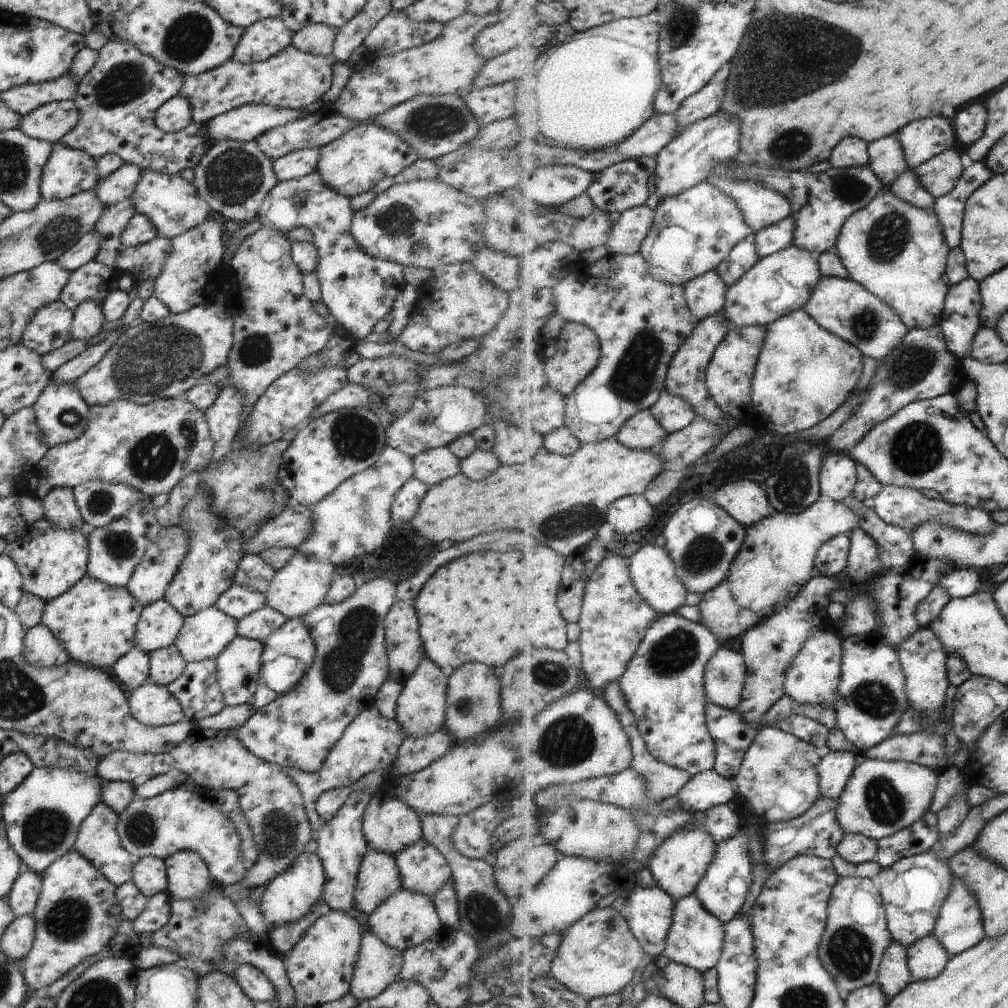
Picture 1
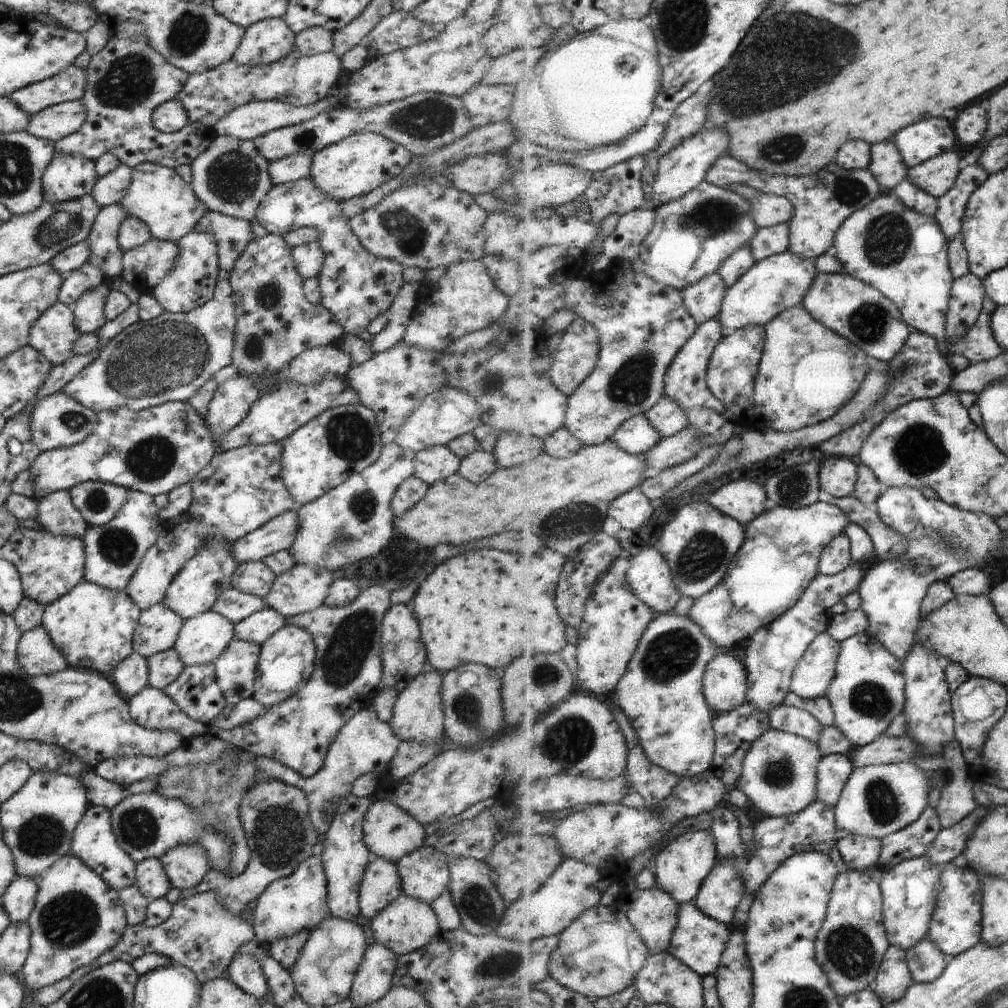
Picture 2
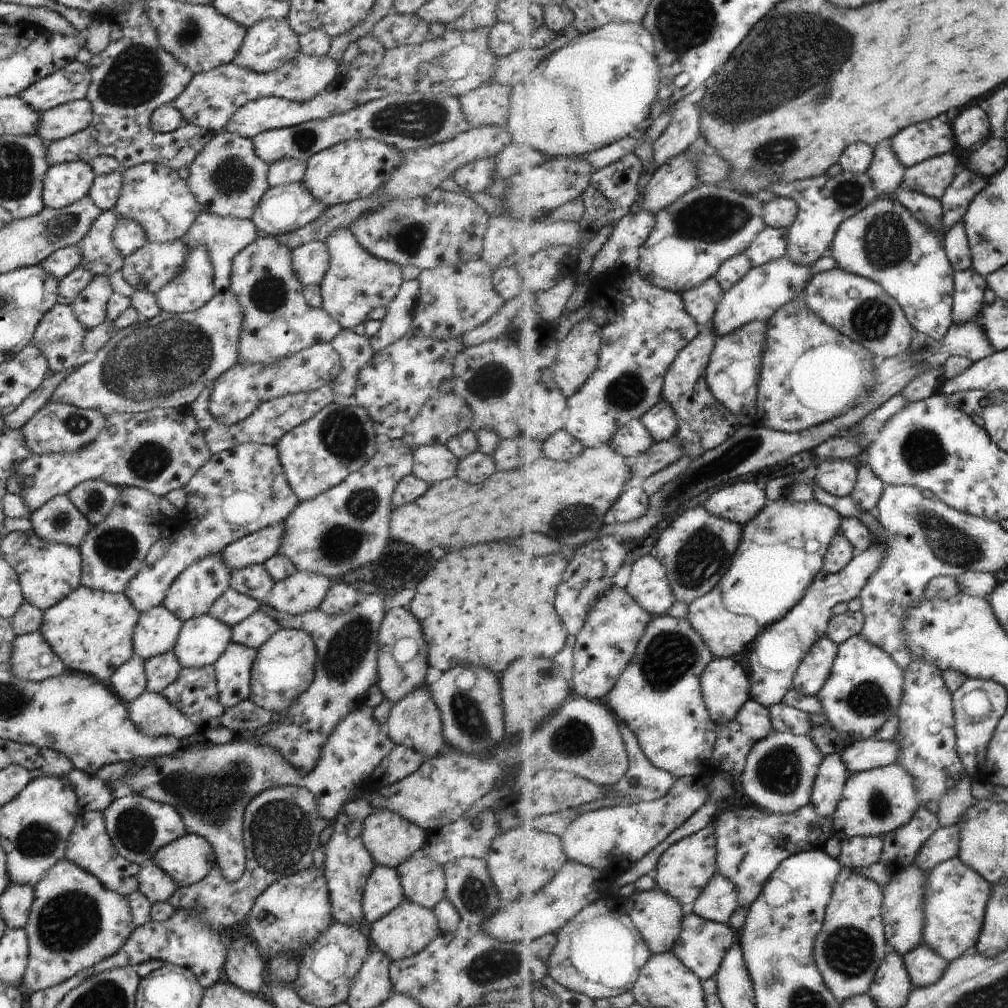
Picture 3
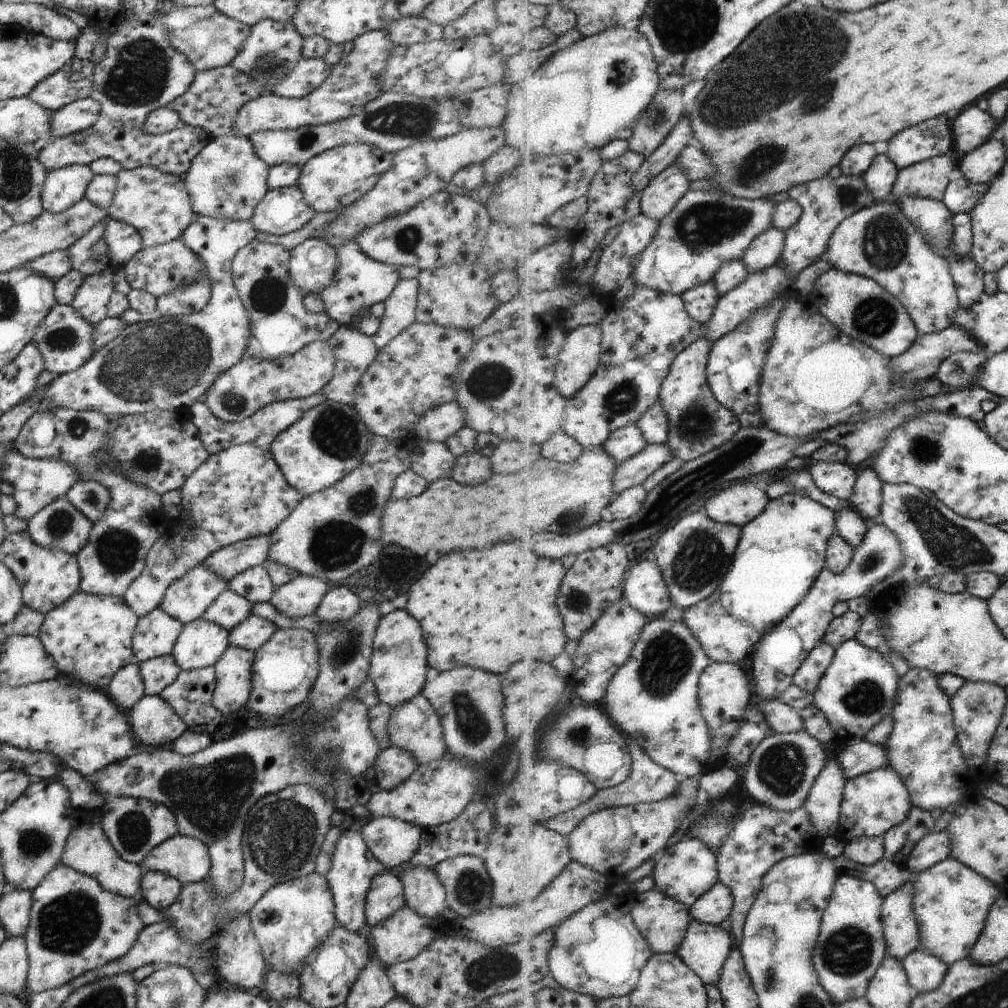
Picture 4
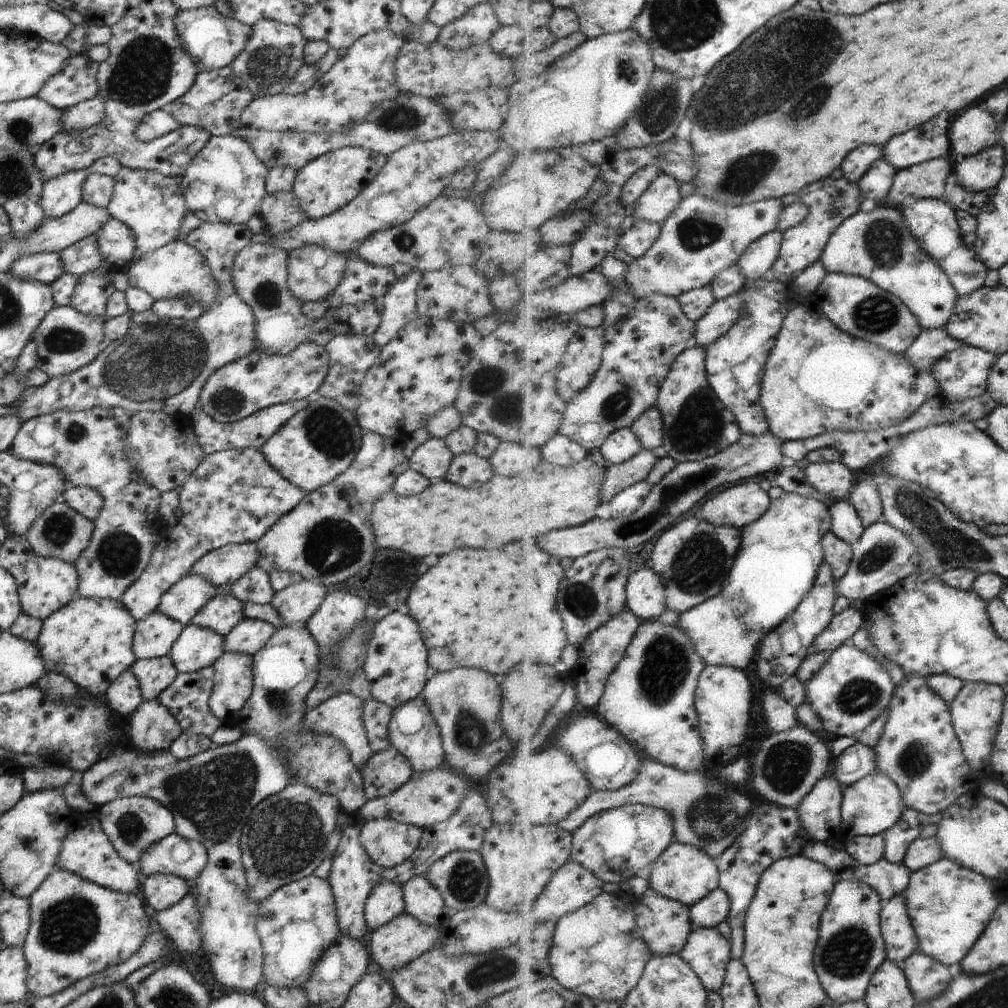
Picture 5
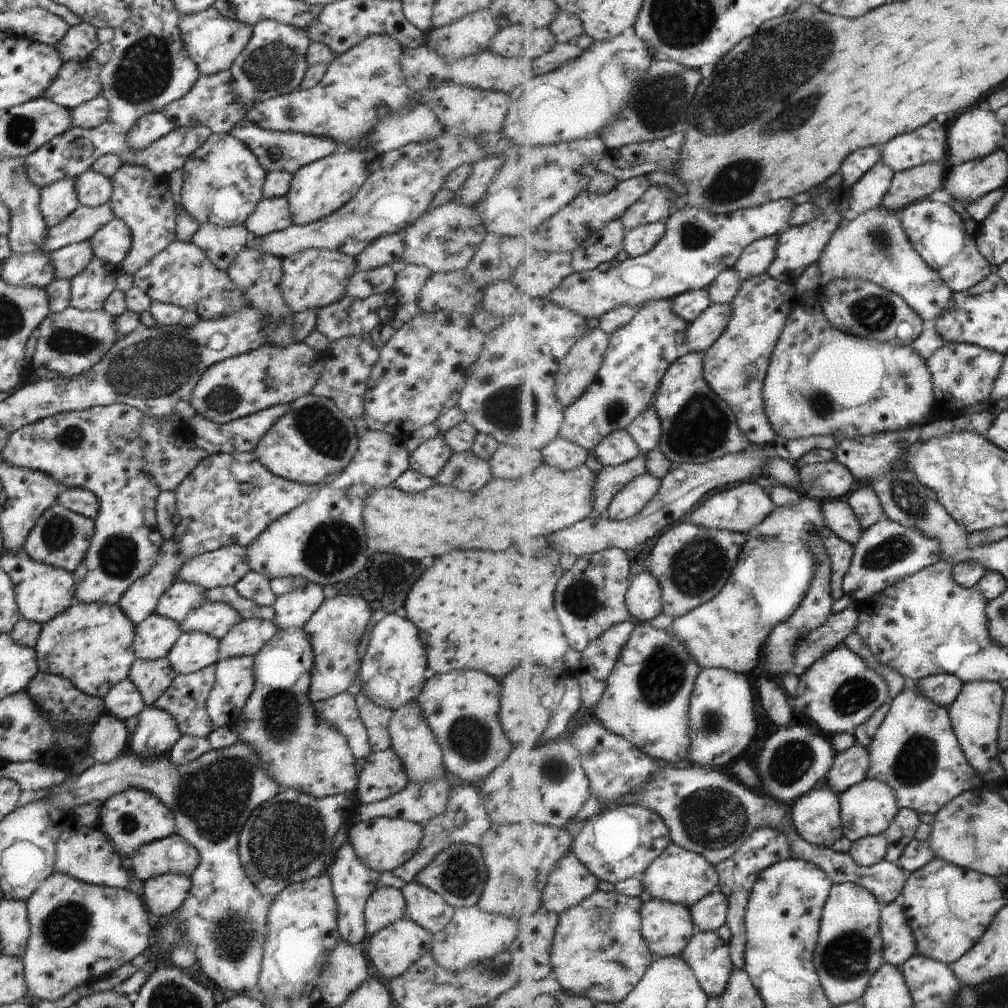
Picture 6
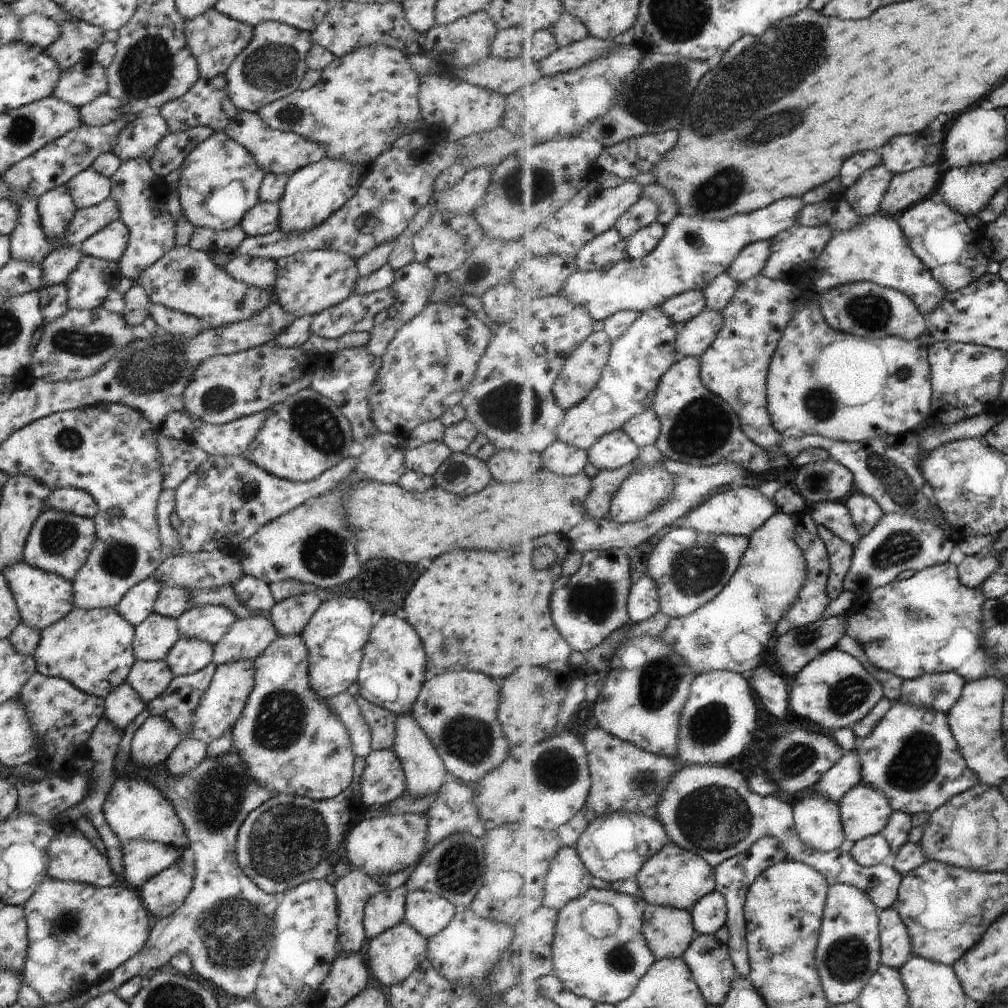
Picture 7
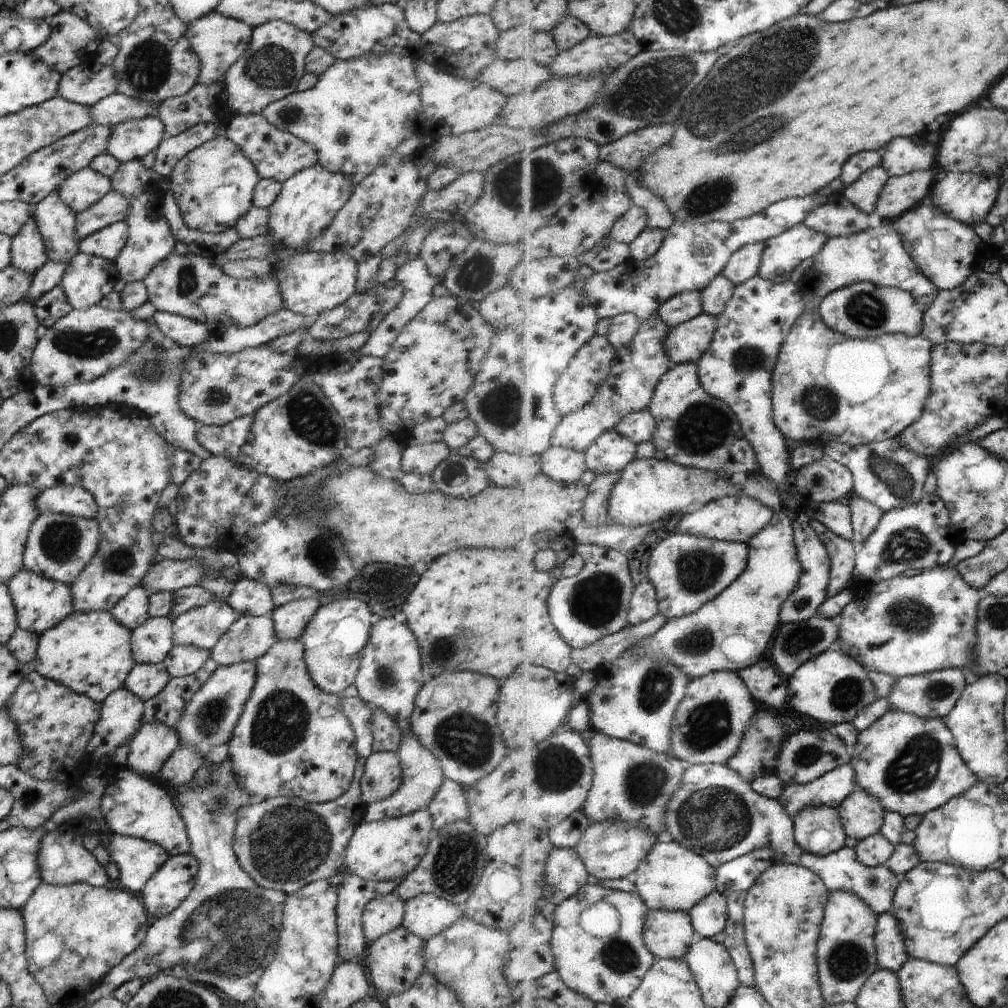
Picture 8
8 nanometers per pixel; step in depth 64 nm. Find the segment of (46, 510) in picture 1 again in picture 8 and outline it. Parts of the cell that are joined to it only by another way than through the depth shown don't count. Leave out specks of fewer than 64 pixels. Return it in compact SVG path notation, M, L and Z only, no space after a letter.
M38 514L27 532L23 544L21 569L71 586L79 571L87 566L99 546L99 528L94 519L75 518L60 514Z

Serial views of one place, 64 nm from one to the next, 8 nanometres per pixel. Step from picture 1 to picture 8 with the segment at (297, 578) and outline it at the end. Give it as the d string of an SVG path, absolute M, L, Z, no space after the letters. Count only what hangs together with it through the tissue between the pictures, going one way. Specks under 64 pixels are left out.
M311 597L292 600L277 608L273 607L269 620L273 624L276 638L279 640L298 639L318 606L317 597Z

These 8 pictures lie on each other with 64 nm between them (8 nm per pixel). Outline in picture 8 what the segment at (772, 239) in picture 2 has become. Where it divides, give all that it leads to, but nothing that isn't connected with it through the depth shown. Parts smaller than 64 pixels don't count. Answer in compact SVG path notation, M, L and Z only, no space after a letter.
M764 242L744 246L731 257L730 264L722 273L730 278L731 282L742 285L758 274L759 268L762 266L765 249Z

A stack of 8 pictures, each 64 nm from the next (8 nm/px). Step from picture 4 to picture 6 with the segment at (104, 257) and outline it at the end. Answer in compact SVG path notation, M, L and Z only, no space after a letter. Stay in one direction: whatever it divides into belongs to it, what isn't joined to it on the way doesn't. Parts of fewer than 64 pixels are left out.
M85 241L58 248L47 253L47 256L53 264L52 280L70 280L83 270L83 266L87 266L87 262L91 262L94 254Z

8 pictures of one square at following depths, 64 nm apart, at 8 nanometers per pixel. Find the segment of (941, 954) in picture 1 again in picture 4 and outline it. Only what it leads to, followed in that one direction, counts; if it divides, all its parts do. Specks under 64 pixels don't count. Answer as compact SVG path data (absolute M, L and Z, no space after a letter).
M914 950L903 961L911 986L918 994L927 994L937 990L943 984L950 967L943 959L934 954L927 954L924 950Z

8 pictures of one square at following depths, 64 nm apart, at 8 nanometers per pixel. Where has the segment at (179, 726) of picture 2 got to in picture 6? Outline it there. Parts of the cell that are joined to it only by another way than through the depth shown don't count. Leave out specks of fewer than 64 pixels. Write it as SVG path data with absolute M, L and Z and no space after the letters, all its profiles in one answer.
M143 706L131 730L127 749L141 758L167 755L180 737L175 721L164 710Z

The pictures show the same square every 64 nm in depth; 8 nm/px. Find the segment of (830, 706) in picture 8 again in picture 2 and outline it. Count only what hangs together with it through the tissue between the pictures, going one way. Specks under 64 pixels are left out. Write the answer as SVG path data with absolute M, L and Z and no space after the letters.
M871 634L852 636L842 642L837 676L825 698L831 702L834 726L839 733L847 736L853 746L870 745L875 738L886 734L891 722L906 708L904 664Z

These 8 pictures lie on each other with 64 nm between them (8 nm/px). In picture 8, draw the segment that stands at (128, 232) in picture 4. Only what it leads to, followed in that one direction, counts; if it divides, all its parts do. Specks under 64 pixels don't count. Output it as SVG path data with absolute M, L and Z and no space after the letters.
M124 221L115 222L78 241L78 252L113 261L127 240L126 234Z

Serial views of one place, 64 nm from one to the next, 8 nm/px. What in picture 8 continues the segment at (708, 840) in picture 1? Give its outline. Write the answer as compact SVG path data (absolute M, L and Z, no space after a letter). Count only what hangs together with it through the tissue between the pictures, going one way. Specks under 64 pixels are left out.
M667 837L653 846L632 880L634 892L643 898L650 909L690 913L703 898L717 890L718 871L705 856Z

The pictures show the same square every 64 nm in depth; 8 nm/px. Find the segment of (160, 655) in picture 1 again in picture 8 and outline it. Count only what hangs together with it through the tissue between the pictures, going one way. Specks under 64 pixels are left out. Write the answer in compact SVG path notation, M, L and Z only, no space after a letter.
M162 662L134 664L125 677L123 688L130 690L131 694L145 702L159 694L169 679Z

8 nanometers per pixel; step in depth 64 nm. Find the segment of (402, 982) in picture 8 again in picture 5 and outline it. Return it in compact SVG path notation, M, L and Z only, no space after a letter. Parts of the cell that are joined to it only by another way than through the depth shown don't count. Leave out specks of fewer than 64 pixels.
M401 913L383 926L379 926L377 930L372 930L369 934L369 952L371 952L371 961L375 962L381 972L391 972L391 970L399 970L401 966L407 966L409 962L415 960L420 954L429 950L435 945L437 940L438 929L430 926L423 926L421 922L417 922L415 918Z

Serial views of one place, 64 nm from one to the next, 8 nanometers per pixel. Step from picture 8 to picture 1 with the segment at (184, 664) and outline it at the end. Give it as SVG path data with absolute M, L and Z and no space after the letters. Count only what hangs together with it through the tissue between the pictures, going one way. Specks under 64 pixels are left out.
M209 607L183 618L173 641L186 664L214 659L236 635L237 621Z

